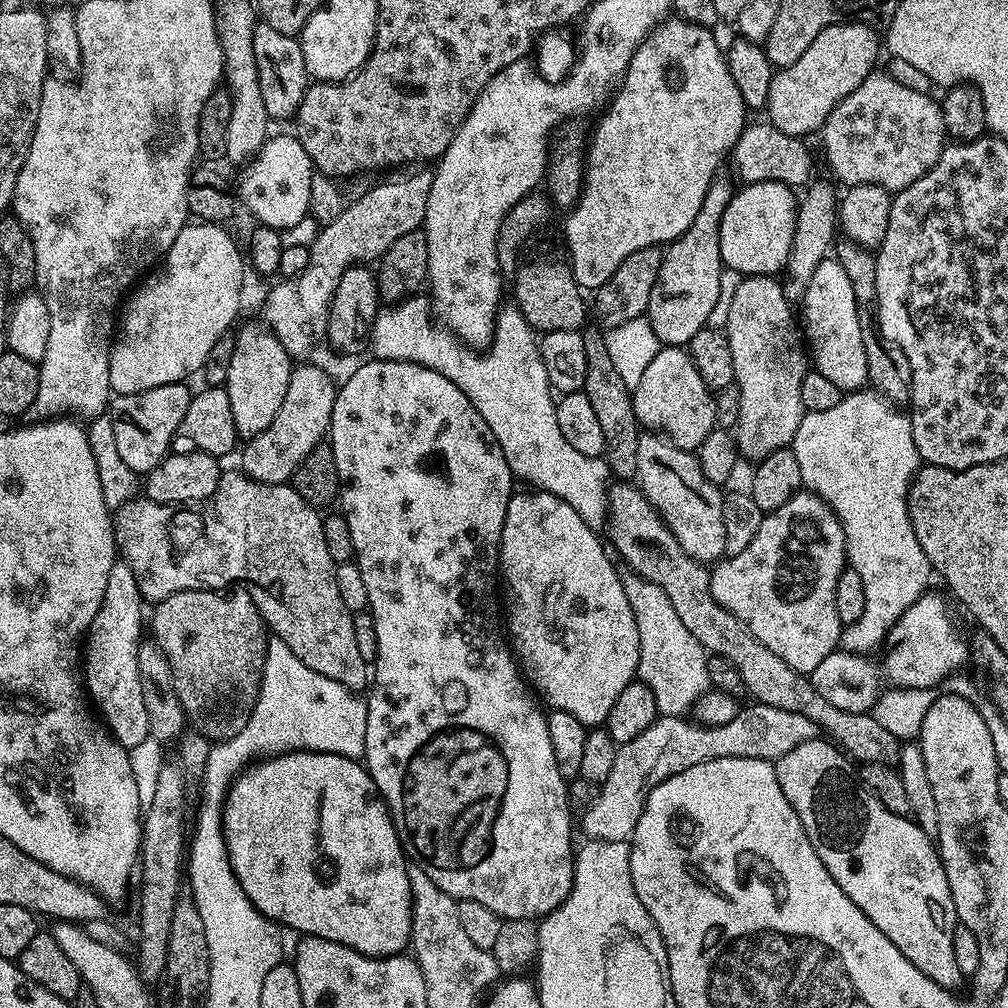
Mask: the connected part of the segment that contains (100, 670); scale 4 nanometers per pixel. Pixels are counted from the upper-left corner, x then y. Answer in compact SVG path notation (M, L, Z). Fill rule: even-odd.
M117 562L110 570L104 601L92 619L82 648L82 683L87 695L95 707L96 704L100 707L99 715L116 741L129 750L150 735L146 705L142 703L142 682L138 678L138 646L142 639L140 604L140 587L131 566Z

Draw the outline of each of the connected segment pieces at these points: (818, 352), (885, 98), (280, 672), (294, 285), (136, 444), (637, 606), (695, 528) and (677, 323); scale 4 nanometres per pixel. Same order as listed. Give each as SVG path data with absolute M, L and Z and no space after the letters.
M827 258L821 262L806 288L802 307L802 332L815 371L825 375L840 389L863 389L868 384L866 346L862 346L862 326L858 326L854 286L850 286L850 277L846 270L842 270L839 260Z
M873 70L850 95L842 98L834 106L833 112L826 118L822 127L822 135L824 134L824 156L828 159L828 164L832 167L833 174L844 183L844 186L851 186L853 184L877 184L889 190L910 188L915 180L925 176L935 166L946 143L942 110L939 103L935 99L932 101L932 99L933 97L929 94L918 93L917 91L910 90L909 87L902 86L901 83L896 82L894 78L888 76L883 71Z
M272 638L266 646L260 693L244 729L237 736L213 743L211 748L226 752L229 781L249 763L251 756L271 758L285 752L329 752L360 760L366 746L367 717L367 703L357 693L310 670L286 642Z
M428 170L416 172L405 180L392 180L389 184L380 184L377 188L362 193L361 196L357 195L352 203L344 207L342 214L334 218L334 222L323 225L317 231L314 242L309 247L309 264L306 268L292 279L281 279L279 281L281 284L274 285L264 300L263 323L268 331L274 334L274 338L278 340L282 350L286 350L288 356L293 358L308 356L320 342L322 344L327 334L328 307L334 298L334 292L338 289L339 279L348 268L367 265L370 262L368 260L379 261L380 257L386 254L386 250L390 250L390 246L394 246L394 242L402 238L402 234L410 234L423 225L431 185L432 172Z
M187 383L163 384L150 390L142 390L125 396L117 395L110 404L115 445L118 455L130 470L137 474L153 472L169 455L172 439L177 439L182 418L186 418L186 406L194 395Z
M628 574L623 577L626 598L630 602L630 610L634 610L634 622L638 622L638 642L640 643L640 657L636 674L639 683L645 684L654 694L656 711L660 716L684 716L691 713L695 706L709 691L708 682L708 658L709 653L705 652L703 646L686 630L682 618L678 618L674 606L670 606L670 598L666 598L666 590L662 586L654 586L654 582L643 580L635 574Z
M656 434L641 435L638 442L638 466L635 479L645 498L656 508L661 518L666 522L668 529L678 538L678 546L690 558L701 562L716 562L726 553L726 525L722 522L722 506L724 496L721 489L706 474L702 474L702 466L699 459L689 449L676 448L667 439Z
M723 178L713 180L706 190L702 210L698 210L698 218L690 222L690 230L663 249L662 266L654 282L654 290L650 290L646 313L661 345L686 346L690 338L694 338L694 334L698 334L698 330L711 321L708 319L720 300L720 279L726 276L720 253L720 223L733 195L733 189L728 189Z

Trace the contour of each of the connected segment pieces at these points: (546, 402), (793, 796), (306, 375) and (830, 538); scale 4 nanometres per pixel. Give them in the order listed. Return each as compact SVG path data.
M412 294L407 298L384 306L379 309L376 320L371 326L370 343L372 342L371 355L378 360L401 360L411 364L421 364L454 382L466 398L482 414L486 426L494 434L506 462L510 466L513 477L517 481L525 480L525 485L533 489L549 492L562 502L570 502L574 510L593 530L605 527L608 519L608 489L610 487L610 473L608 465L603 459L586 454L578 454L570 442L558 430L558 414L556 413L556 400L554 389L548 380L546 366L540 357L537 333L526 322L520 309L515 306L501 307L496 315L496 326L492 330L492 342L483 350L473 350L463 343L455 332L448 331L434 319L433 309L429 301L420 294Z
M817 738L810 742L802 742L802 746L790 750L790 754L786 754L780 760L775 761L774 767L778 774L778 782L782 786L782 794L786 794L790 806L794 806L794 810L814 846L816 856L822 858L822 866L826 866L830 878L834 878L834 882L838 882L838 886L842 886L842 894L846 894L846 898L850 898L850 902L854 902L854 906L858 906L858 910L862 910L866 914L866 918L870 918L870 922L874 922L874 926L878 926L878 930L882 930L882 934L886 934L886 938L890 938L890 942L894 946L898 946L898 950L904 955L905 961L911 967L913 964L916 967L913 969L919 975L930 978L943 988L949 990L959 989L959 984L965 983L966 978L962 974L962 970L958 970L958 962L954 959L954 930L958 923L956 919L956 900L952 897L952 887L946 878L946 870L940 860L940 854L933 837L927 836L917 826L915 820L886 810L886 806L882 806L882 802L878 802L878 798L874 798L874 794L870 794L865 790L853 761L835 743L823 739Z
M300 368L293 371L290 378L290 386L286 386L286 398L282 398L282 406L278 410L278 415L274 417L274 422L262 430L262 434L251 437L244 448L244 453L240 456L239 467L245 476L250 480L257 480L262 484L287 484L298 470L302 458L314 450L329 435L332 426L332 411L338 388L332 380L320 368Z
M801 490L797 492L794 498L790 498L790 502L786 502L786 506L778 506L778 510L765 515L762 526L758 526L758 534L754 534L754 539L751 540L750 546L746 546L746 550L742 550L742 554L721 559L711 569L712 593L721 606L734 613L752 631L754 638L758 638L758 642L762 642L762 646L774 650L774 654L778 654L778 658L782 658L782 662L786 662L786 666L790 666L799 672L810 674L814 670L814 666L818 666L818 662L822 662L822 658L826 658L831 652L837 651L840 643L842 625L838 618L836 591L838 590L838 582L841 576L844 575L847 558L848 547L846 546L844 531L832 507L822 497L816 495L816 493Z

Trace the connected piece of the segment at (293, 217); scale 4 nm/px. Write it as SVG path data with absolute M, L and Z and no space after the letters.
M271 135L244 170L240 186L236 188L238 198L263 227L284 231L309 213L310 182L314 169L312 160L295 135Z

